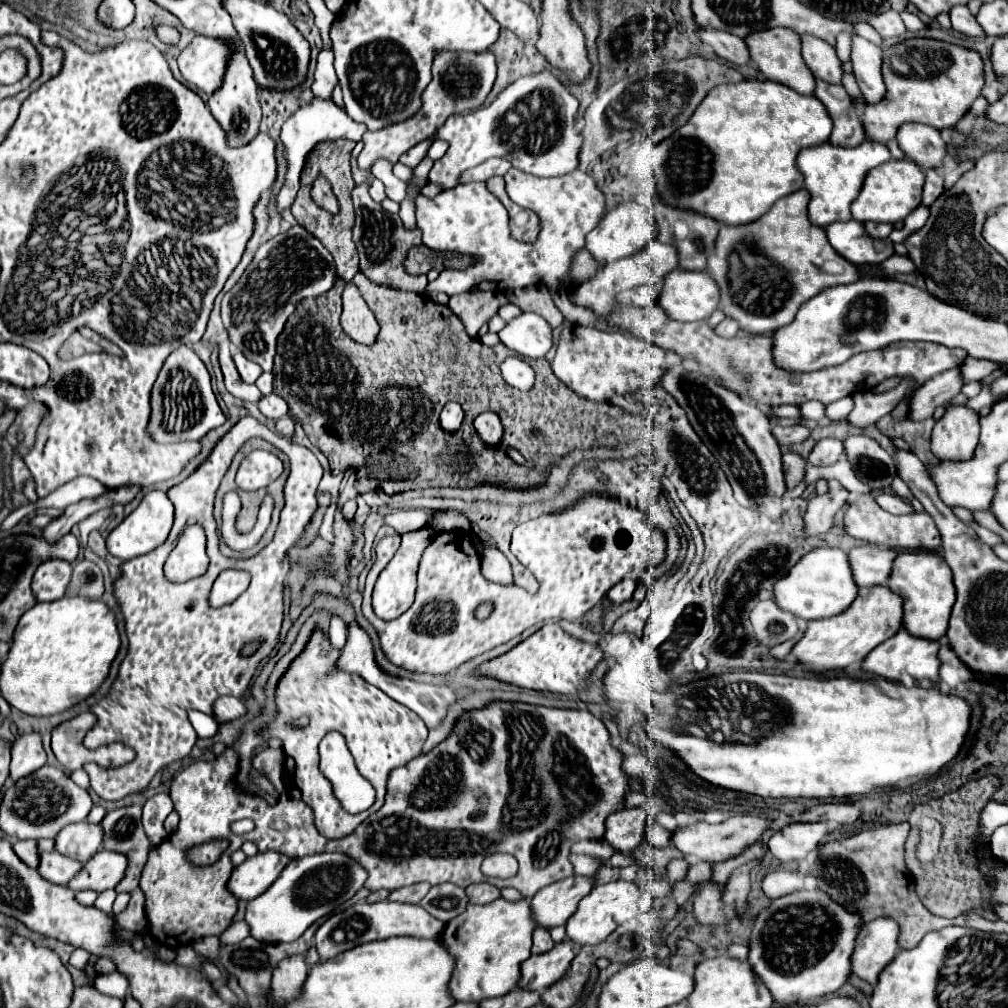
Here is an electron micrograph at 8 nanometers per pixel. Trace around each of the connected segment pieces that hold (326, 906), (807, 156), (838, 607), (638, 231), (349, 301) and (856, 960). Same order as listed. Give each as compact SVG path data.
M319 853L319 855L307 855L307 857L299 857L293 859L277 877L277 881L259 897L255 897L253 901L247 903L245 909L245 921L249 923L251 929L251 937L255 937L257 941L263 943L283 943L283 941L295 941L299 939L307 927L311 927L317 919L329 915L335 907L339 907L341 903L345 903L347 899L351 899L365 883L365 869L349 859L347 855L341 853Z
M865 139L861 145L853 149L833 147L829 143L803 149L797 157L797 169L803 173L805 187L811 193L811 201L809 201L811 223L827 227L829 223L835 223L835 221L849 221L851 201L857 197L867 171L887 161L891 161L889 149L883 143L869 141L869 139Z
M819 547L799 559L791 571L775 583L775 603L779 609L789 611L801 619L825 619L841 613L857 597L847 555L841 549Z
M619 203L613 211L609 211L599 225L587 235L587 251L601 263L611 263L617 261L621 257L629 257L637 251L641 251L655 235L655 227L653 227L653 219L651 213L641 207L639 203Z
M347 285L347 289L343 291L341 325L353 341L363 345L373 345L379 333L379 325L373 311L353 285Z
M875 919L867 923L855 939L855 951L851 955L853 973L869 985L877 985L879 973L899 951L897 935L899 927L893 919Z

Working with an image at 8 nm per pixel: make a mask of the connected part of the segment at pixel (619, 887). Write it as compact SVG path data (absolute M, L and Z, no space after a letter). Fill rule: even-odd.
M611 881L605 885L595 885L589 895L579 901L577 911L567 921L567 935L581 945L599 945L603 943L621 923L637 915L641 891L635 883L629 881Z

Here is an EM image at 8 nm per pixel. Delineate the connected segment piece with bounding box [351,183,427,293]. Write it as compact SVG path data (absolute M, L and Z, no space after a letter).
M367 183L357 185L353 189L353 207L355 207L355 225L353 225L353 241L357 243L357 251L359 251L359 271L373 283L379 285L389 285L389 287L397 287L397 289L405 289L405 291L415 291L421 293L427 285L427 277L425 275L407 275L403 269L403 261L407 255L407 249L413 245L421 245L421 231L405 231L403 223L397 215L391 215L387 211L383 211L379 207L379 203L375 203L369 195L369 187Z

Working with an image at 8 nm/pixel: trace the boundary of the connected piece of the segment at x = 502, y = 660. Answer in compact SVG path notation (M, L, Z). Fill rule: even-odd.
M545 625L545 629L535 631L531 637L521 641L511 649L511 653L501 655L499 659L491 659L481 665L481 677L497 679L507 685L515 685L521 689L533 689L541 693L559 693L559 695L577 695L579 689L587 687L587 679L591 671L601 663L603 653L597 645L579 641L559 625Z

